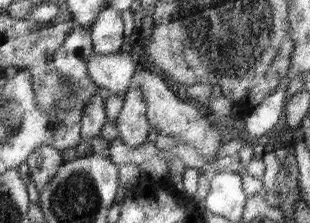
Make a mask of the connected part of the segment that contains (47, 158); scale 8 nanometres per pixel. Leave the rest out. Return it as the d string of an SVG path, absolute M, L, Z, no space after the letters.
M42 145L28 157L27 162L30 167L30 176L36 182L39 191L42 187L49 185L58 168L62 166L64 155L52 145Z

